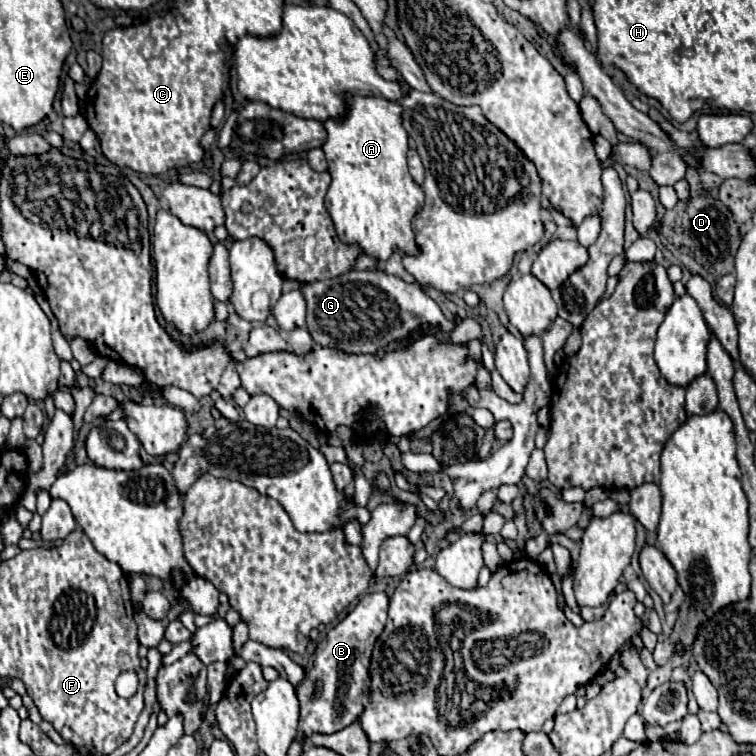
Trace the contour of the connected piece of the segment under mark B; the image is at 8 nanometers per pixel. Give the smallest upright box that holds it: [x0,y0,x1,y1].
[297,592,389,738]

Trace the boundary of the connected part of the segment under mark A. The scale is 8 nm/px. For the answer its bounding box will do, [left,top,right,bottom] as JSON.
[323,96,423,260]

